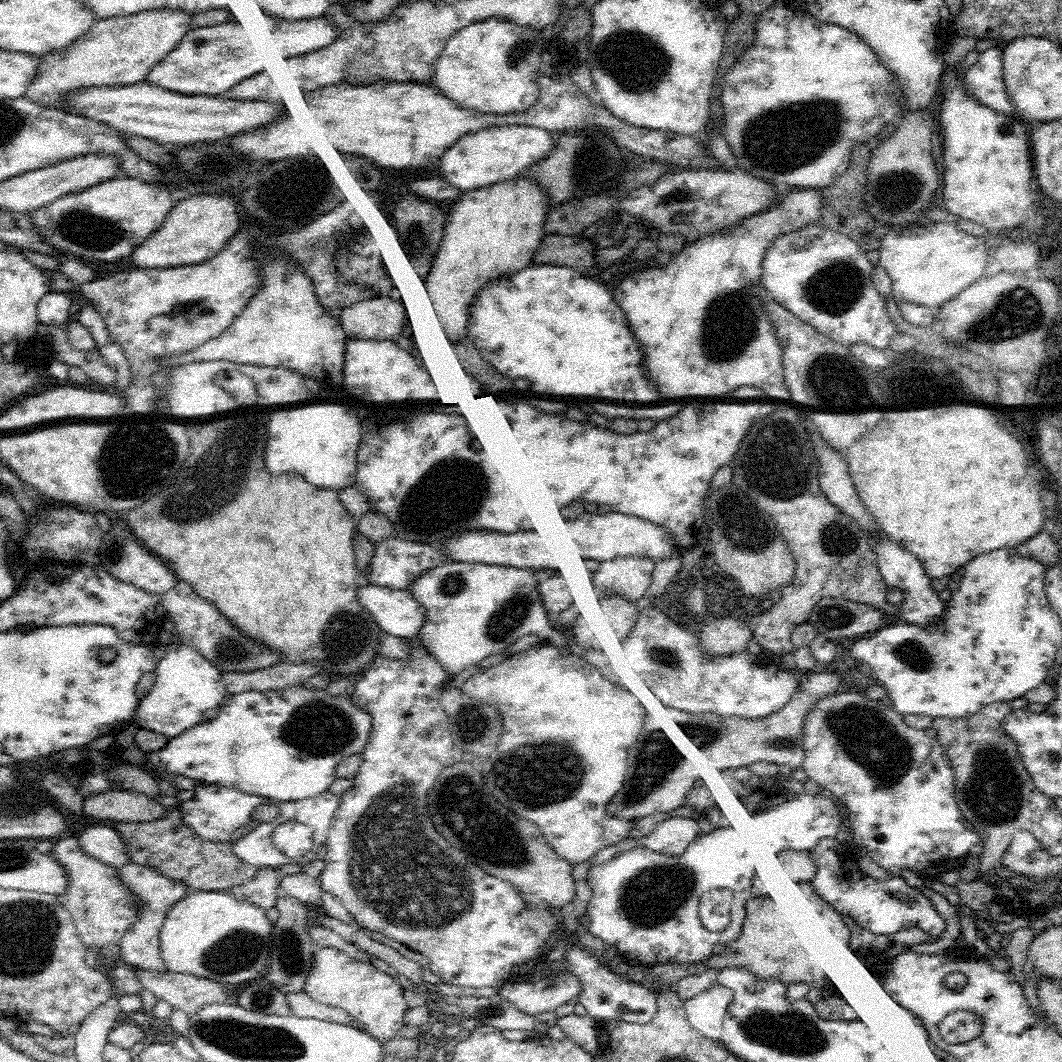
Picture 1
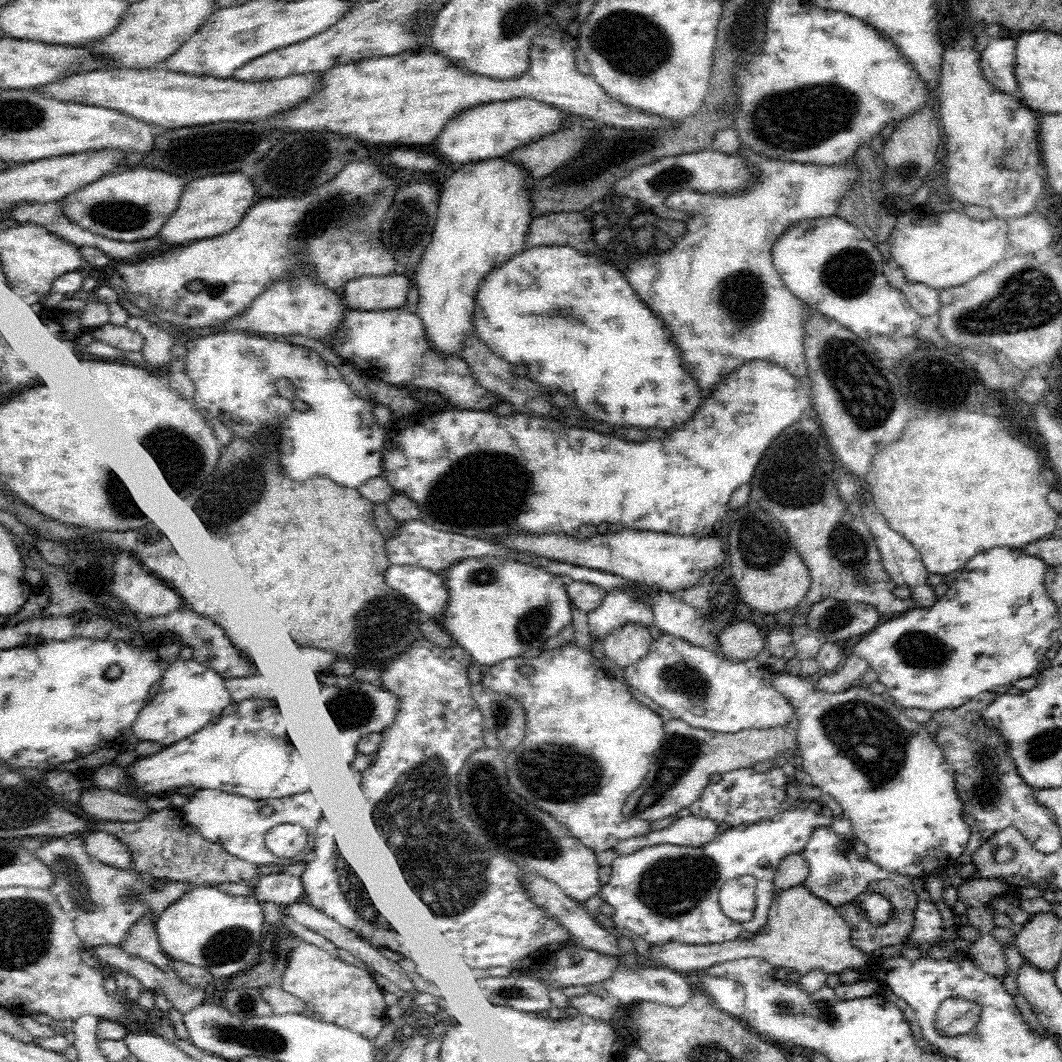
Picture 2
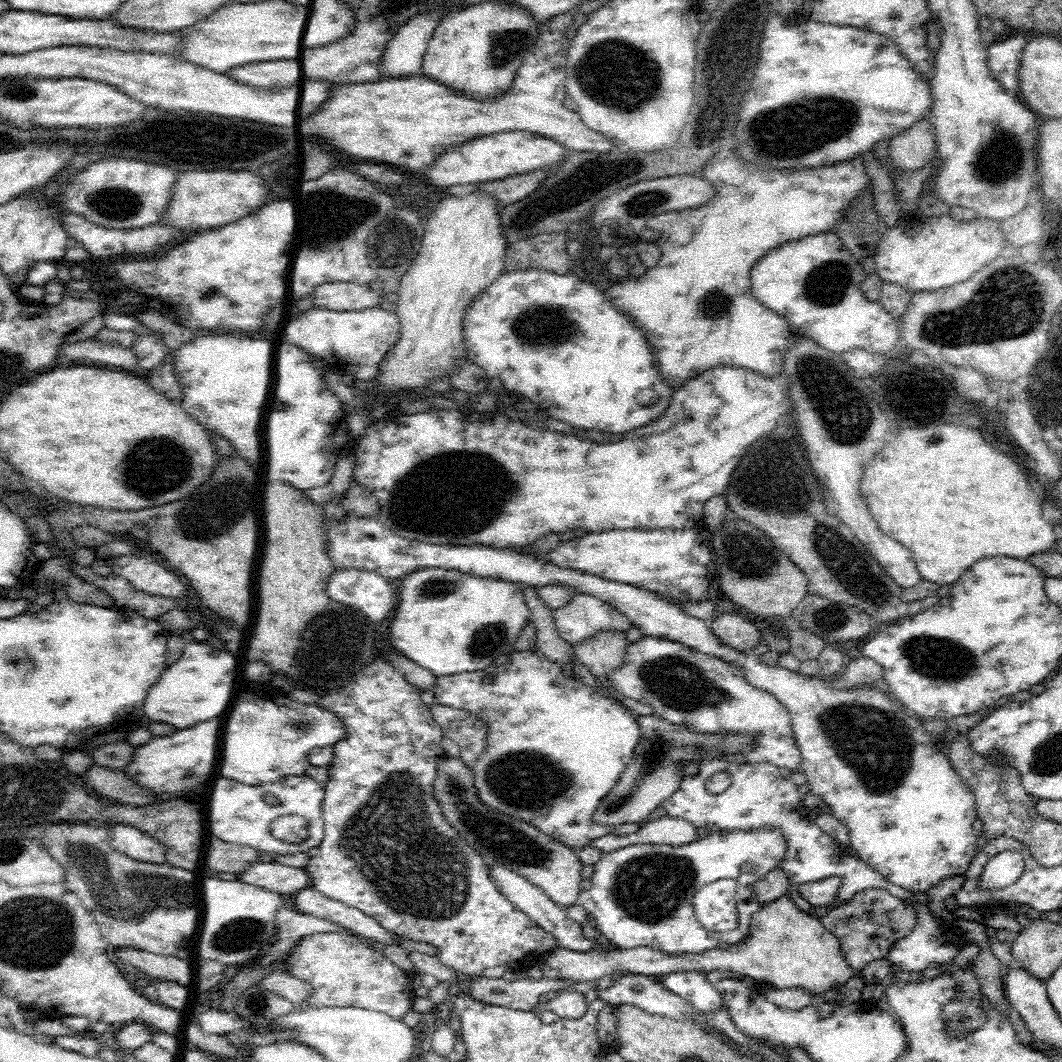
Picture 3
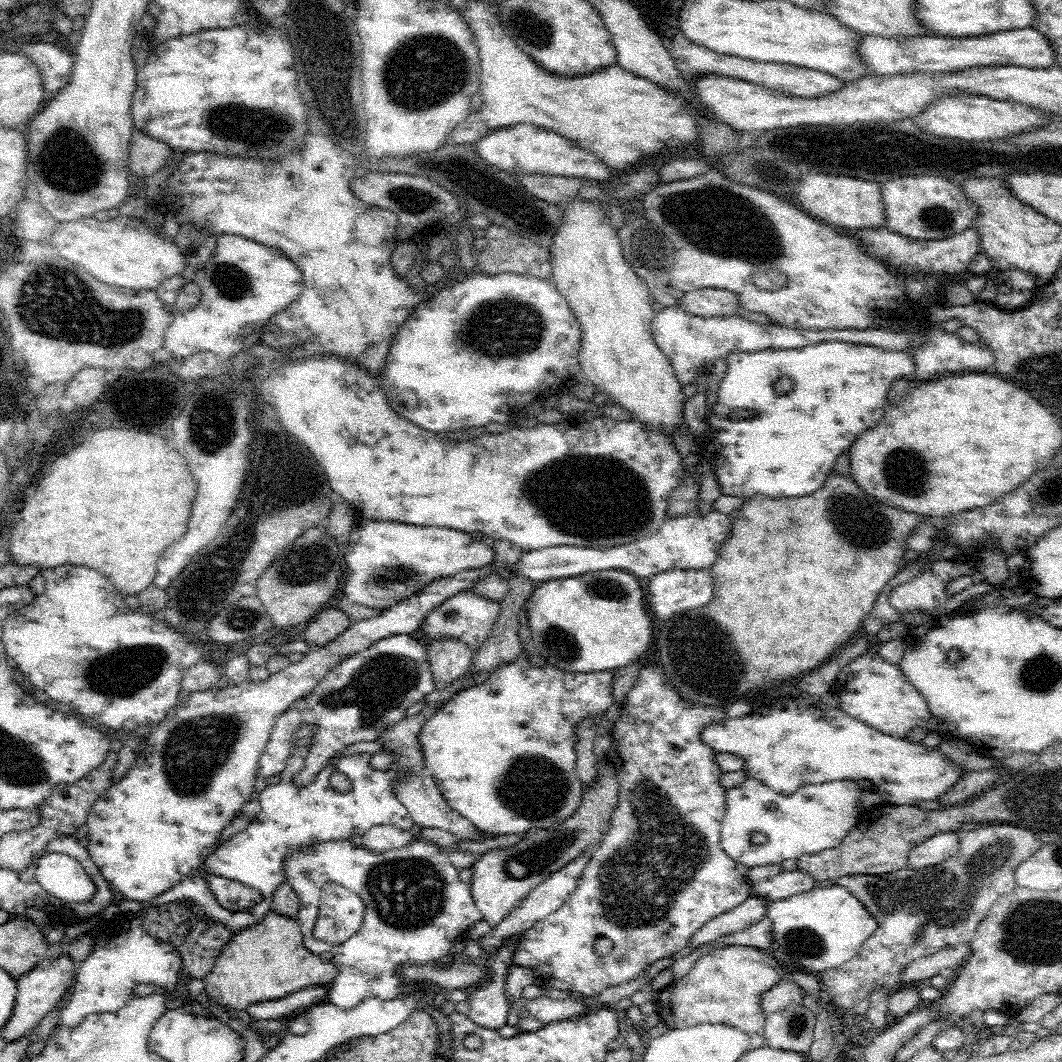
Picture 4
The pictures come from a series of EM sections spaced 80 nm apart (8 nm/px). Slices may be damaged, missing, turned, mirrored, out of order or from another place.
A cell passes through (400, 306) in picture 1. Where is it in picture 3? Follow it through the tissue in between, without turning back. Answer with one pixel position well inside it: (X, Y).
(346, 296)

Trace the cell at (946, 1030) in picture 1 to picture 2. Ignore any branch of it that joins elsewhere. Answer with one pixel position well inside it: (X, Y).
(958, 1016)

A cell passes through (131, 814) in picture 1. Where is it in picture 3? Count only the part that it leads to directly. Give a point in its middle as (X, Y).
(111, 783)

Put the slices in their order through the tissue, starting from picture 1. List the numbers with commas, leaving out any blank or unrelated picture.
1, 2, 3, 4

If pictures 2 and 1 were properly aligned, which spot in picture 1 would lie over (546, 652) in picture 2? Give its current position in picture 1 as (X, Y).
(516, 655)

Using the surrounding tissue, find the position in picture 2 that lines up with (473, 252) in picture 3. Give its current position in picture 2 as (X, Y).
(490, 234)

